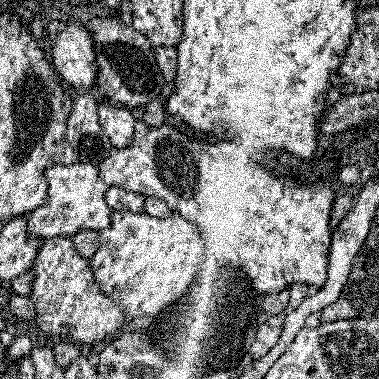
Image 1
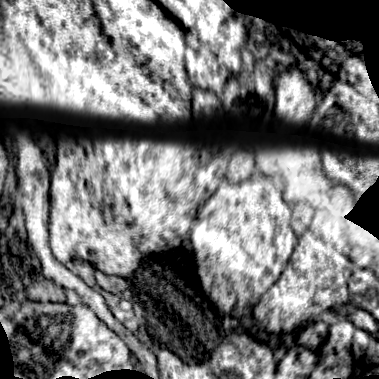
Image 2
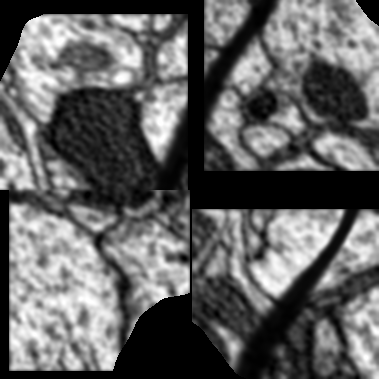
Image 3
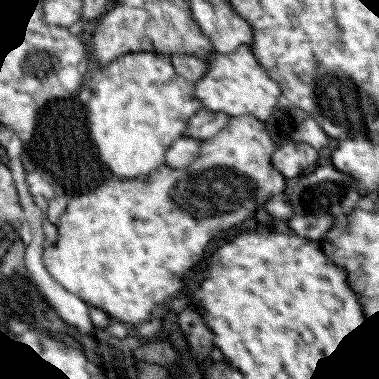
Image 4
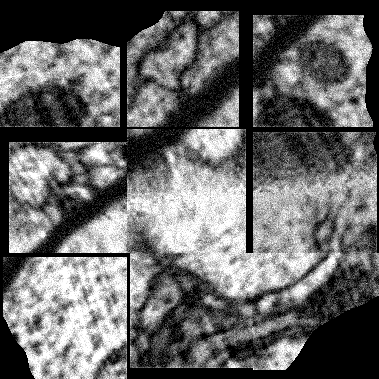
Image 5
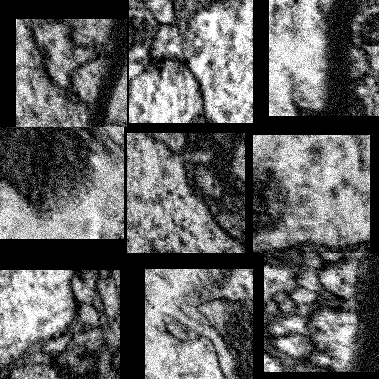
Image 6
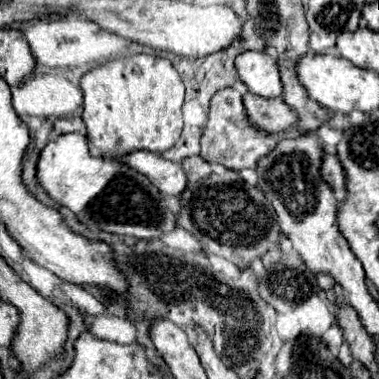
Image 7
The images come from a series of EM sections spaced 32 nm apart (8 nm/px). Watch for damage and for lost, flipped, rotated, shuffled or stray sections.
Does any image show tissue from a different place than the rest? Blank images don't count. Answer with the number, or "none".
7

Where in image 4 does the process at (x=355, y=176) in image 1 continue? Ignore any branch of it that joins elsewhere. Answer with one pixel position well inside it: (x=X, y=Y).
(x=149, y=328)

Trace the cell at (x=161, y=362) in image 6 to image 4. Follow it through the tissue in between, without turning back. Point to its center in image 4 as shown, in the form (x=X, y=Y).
(x=119, y=245)

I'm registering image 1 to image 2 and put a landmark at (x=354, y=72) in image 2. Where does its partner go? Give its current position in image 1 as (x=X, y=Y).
(x=12, y=21)

